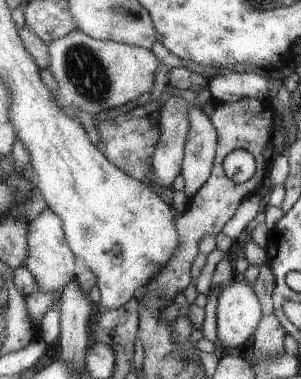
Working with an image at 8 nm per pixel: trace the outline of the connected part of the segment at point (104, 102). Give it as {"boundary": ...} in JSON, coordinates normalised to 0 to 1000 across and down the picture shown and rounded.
{"boundary":[[[256,74],[159,116],[159,137],[159,179],[193,224],[173,253],[209,298],[249,314],[262,314],[252,309],[262,293],[312,306],[455,264],[508,230],[515,187],[535,164],[498,129],[326,106]]]}

